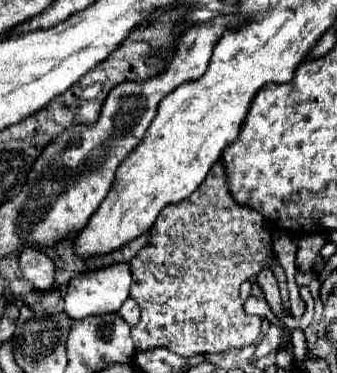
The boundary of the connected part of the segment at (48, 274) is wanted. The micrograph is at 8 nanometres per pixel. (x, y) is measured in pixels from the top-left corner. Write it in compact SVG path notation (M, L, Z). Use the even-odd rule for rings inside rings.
M35 248L23 250L19 258L19 266L25 274L25 280L29 280L35 288L47 290L47 292L57 288L55 264L41 250L35 250Z

